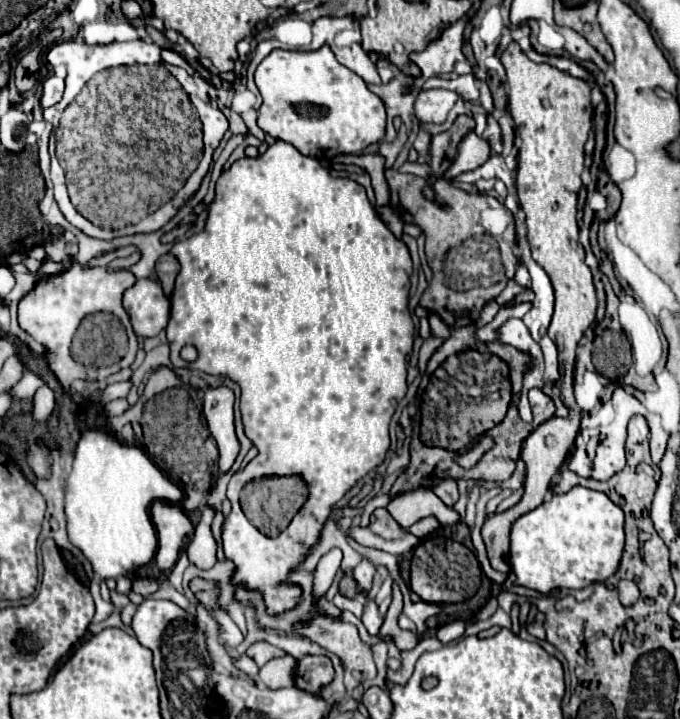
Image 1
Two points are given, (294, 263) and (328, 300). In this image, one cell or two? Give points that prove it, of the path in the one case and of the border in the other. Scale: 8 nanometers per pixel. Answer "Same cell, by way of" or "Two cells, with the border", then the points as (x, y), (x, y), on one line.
Same cell, by way of (320, 304)

